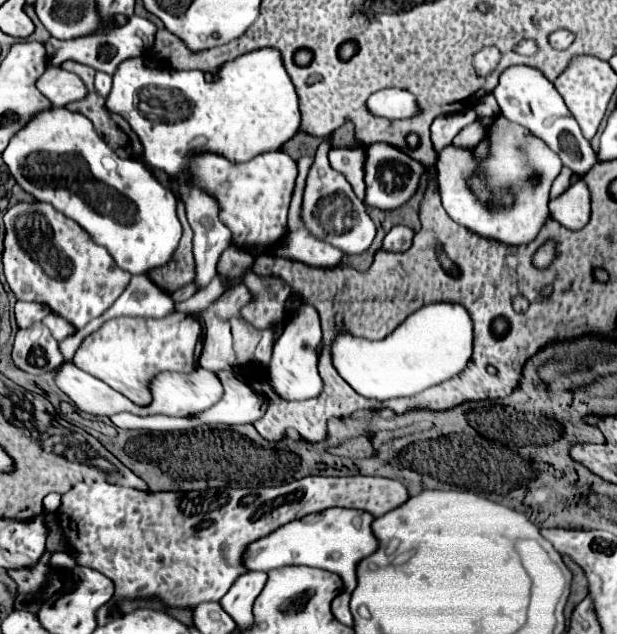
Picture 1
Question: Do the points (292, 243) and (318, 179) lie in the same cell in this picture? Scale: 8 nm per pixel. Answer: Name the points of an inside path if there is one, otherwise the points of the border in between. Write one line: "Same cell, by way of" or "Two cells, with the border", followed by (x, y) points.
Two cells, with the border (315, 157), (313, 167), (310, 169), (306, 181), (305, 196), (302, 203), (302, 217), (314, 236), (334, 244), (334, 247), (339, 247), (343, 254)

